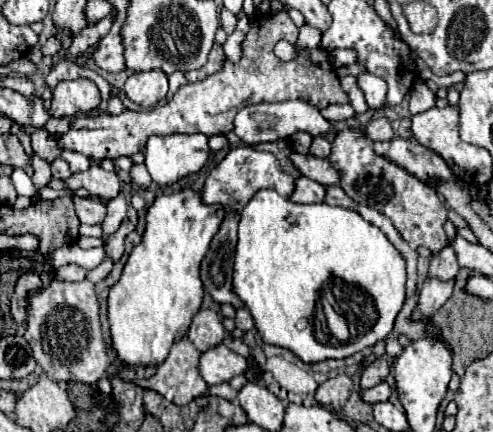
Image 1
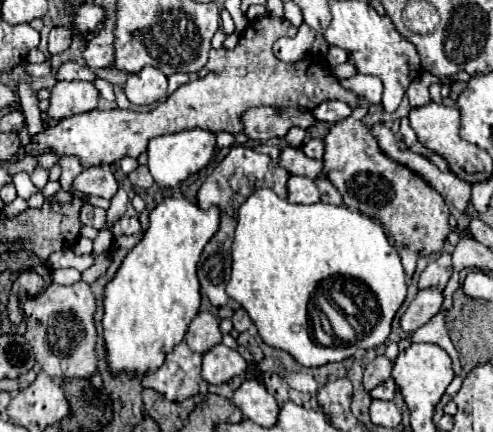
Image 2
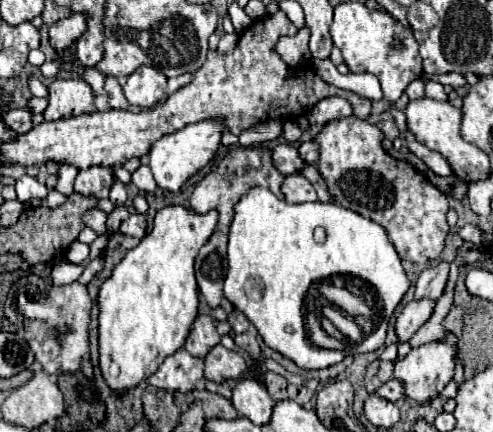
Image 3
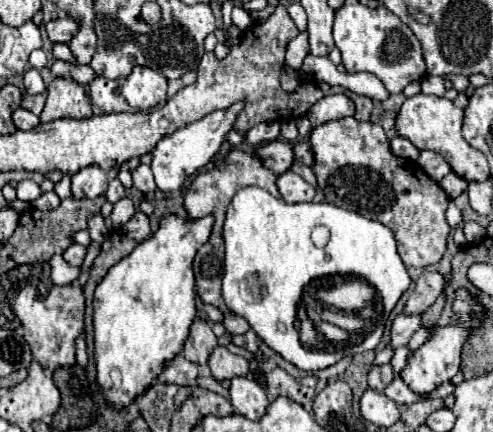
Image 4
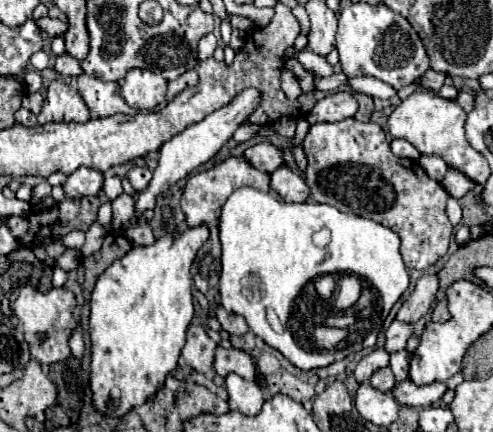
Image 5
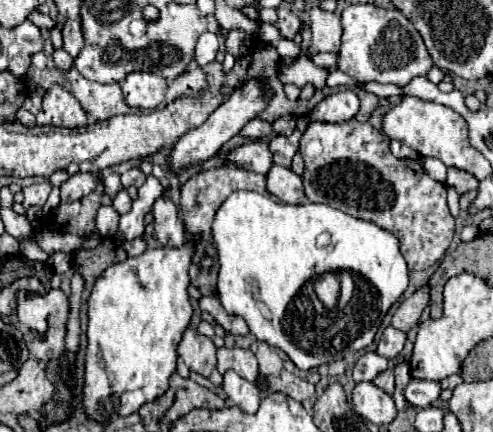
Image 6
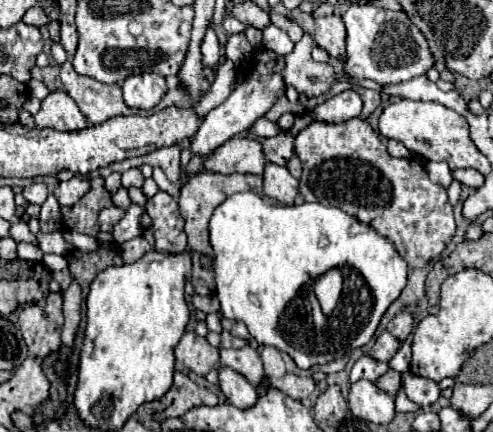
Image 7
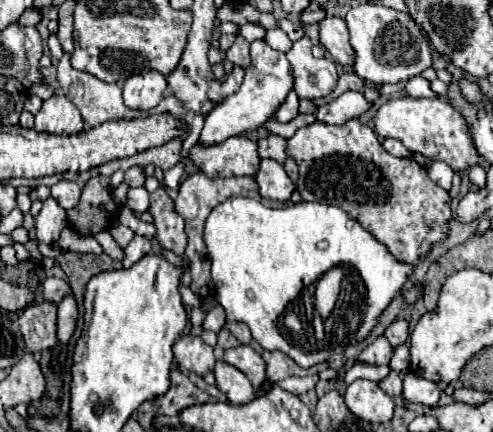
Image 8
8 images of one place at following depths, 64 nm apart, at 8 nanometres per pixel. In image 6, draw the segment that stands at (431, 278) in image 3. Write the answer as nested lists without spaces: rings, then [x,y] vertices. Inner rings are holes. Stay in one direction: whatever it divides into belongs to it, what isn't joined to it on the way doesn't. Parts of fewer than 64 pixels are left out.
[[[426,282],[410,298],[406,298],[402,302],[402,306],[396,310],[396,314],[392,318],[392,326],[396,326],[398,330],[404,330],[404,332],[418,326],[420,314],[424,312],[428,302],[430,302],[430,284]]]

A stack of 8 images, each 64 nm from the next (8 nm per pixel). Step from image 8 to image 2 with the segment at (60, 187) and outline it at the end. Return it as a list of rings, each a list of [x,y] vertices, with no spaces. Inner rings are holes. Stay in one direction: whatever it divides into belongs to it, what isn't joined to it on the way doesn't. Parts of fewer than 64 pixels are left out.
[[[92,166],[86,168],[80,176],[76,176],[74,190],[110,200],[118,190],[118,180],[114,178],[108,166]]]

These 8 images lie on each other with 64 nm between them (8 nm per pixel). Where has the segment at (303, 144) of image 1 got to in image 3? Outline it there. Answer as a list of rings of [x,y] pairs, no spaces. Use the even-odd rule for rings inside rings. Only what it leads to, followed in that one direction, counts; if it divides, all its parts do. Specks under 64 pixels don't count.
[[[286,122],[284,128],[282,128],[282,136],[286,138],[286,142],[294,144],[294,142],[300,140],[300,136],[302,136],[302,128],[300,128],[298,124],[294,124],[294,122]]]

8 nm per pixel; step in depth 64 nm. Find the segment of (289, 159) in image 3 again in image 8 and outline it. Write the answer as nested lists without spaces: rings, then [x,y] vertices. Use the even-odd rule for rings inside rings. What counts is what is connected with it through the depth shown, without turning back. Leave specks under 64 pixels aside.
[[[232,136],[222,144],[200,146],[190,150],[190,160],[210,178],[228,176],[254,176],[260,166],[256,142],[246,136]]]

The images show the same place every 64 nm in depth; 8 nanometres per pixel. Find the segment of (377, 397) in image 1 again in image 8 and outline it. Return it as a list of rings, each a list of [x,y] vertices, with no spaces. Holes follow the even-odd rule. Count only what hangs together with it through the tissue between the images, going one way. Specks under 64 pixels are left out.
[[[408,372],[406,378],[404,378],[404,392],[402,392],[402,396],[406,400],[410,400],[410,402],[416,402],[416,404],[436,406],[438,398],[440,398],[440,388],[438,388],[436,382]]]

